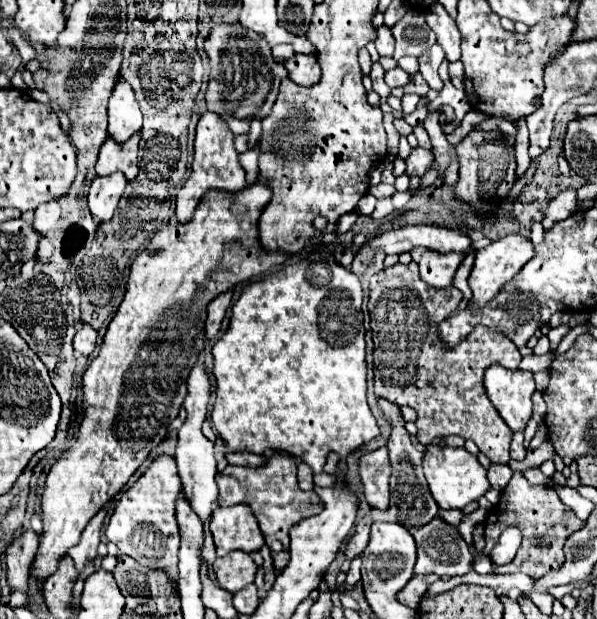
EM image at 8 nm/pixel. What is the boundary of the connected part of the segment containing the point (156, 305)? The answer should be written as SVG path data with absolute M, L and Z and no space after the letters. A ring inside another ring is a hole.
M257 180L255 184L239 190L239 192L221 192L221 190L209 190L203 200L199 202L199 206L195 208L195 214L189 222L181 224L165 224L159 232L155 232L155 236L151 238L147 250L139 252L137 258L133 260L131 268L129 268L129 280L127 280L127 292L125 292L125 298L115 314L115 318L111 320L109 328L107 328L107 334L103 338L103 344L101 344L101 350L99 350L99 356L89 364L89 368L85 370L83 374L83 422L79 426L79 436L77 436L77 442L75 442L75 448L73 452L65 452L49 470L47 474L47 480L45 480L45 488L43 488L43 500L41 500L41 508L43 508L43 536L41 536L41 542L39 542L39 550L37 550L37 556L35 556L35 564L31 568L31 574L37 576L41 582L55 572L57 564L59 564L59 558L63 558L63 554L67 554L67 550L71 546L75 546L79 542L79 536L83 532L83 528L87 526L87 522L113 498L121 492L121 488L127 484L127 480L131 478L131 474L141 466L141 462L149 456L149 450L153 450L165 436L167 436L167 428L171 424L171 420L177 418L179 414L179 408L187 396L187 376L191 372L191 368L197 364L199 360L199 354L201 350L205 348L205 318L207 318L207 304L219 296L221 292L227 292L229 288L233 288L235 284L239 282L245 282L253 276L259 276L263 272L267 272L271 266L275 264L281 264L285 262L285 254L281 252L275 252L275 254L269 254L269 252L263 252L263 248L259 248L259 238L257 238L257 220L259 220L259 214L261 210L269 204L273 192L269 188L269 182L261 182Z

